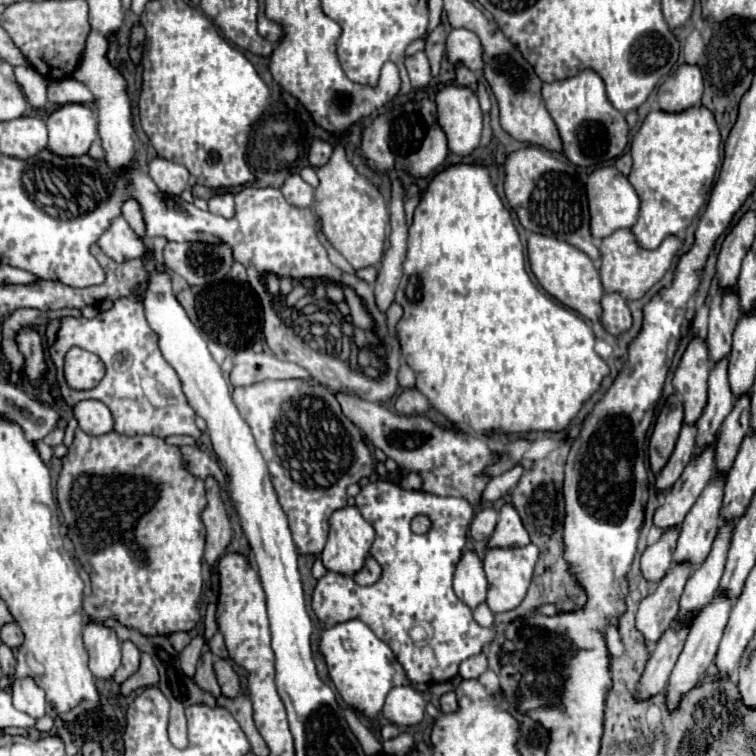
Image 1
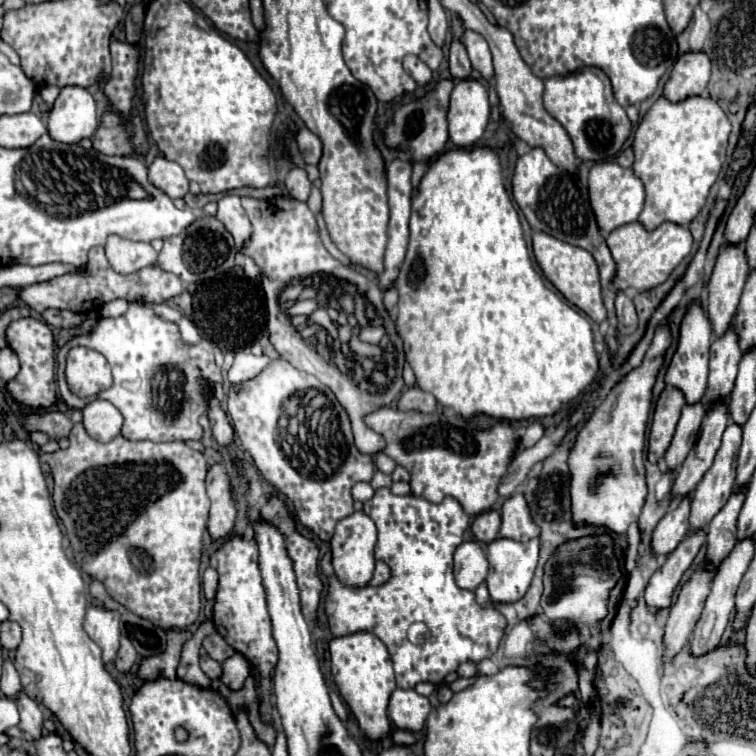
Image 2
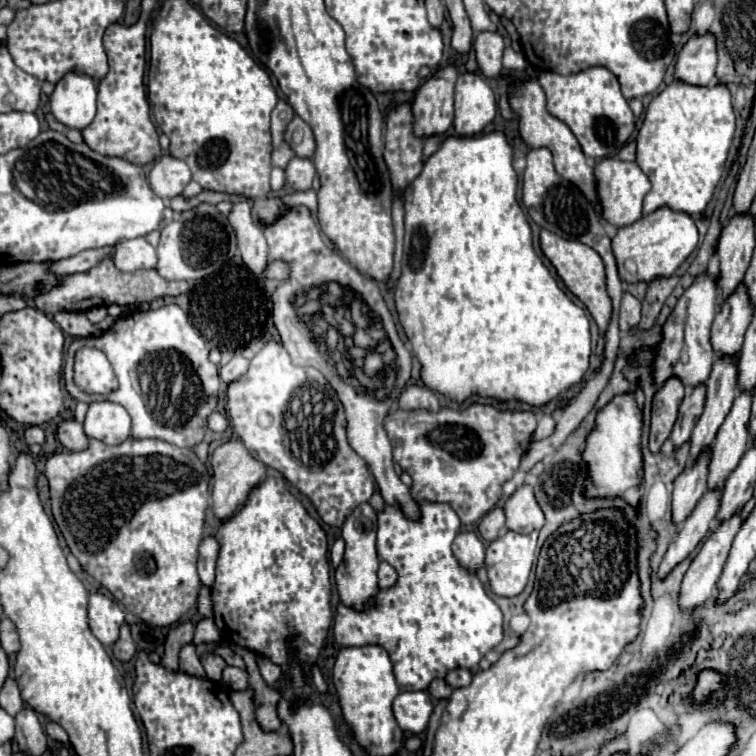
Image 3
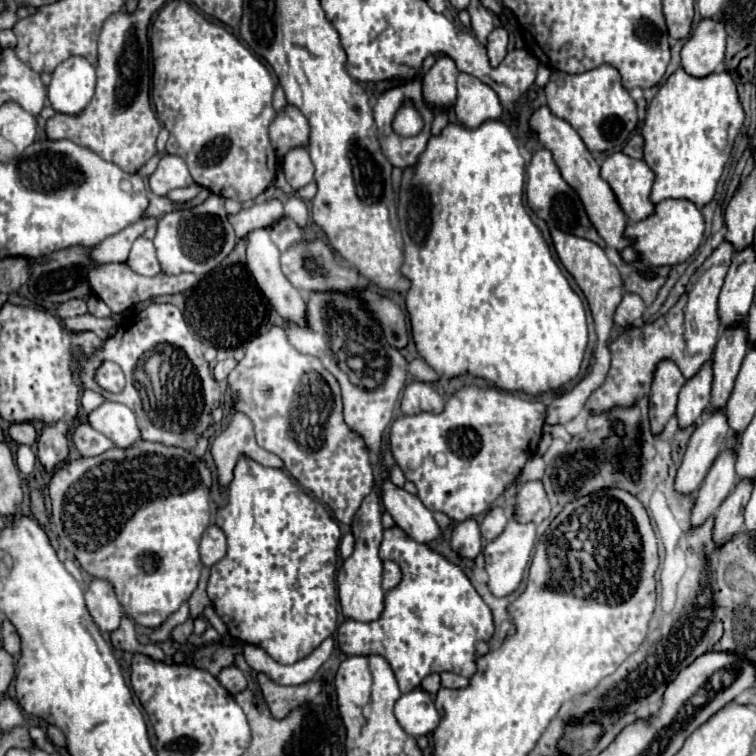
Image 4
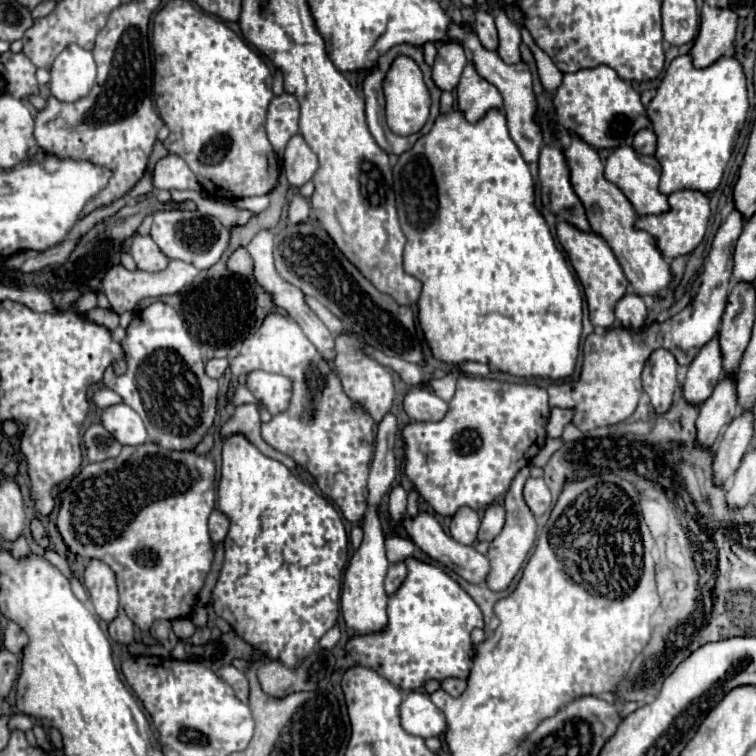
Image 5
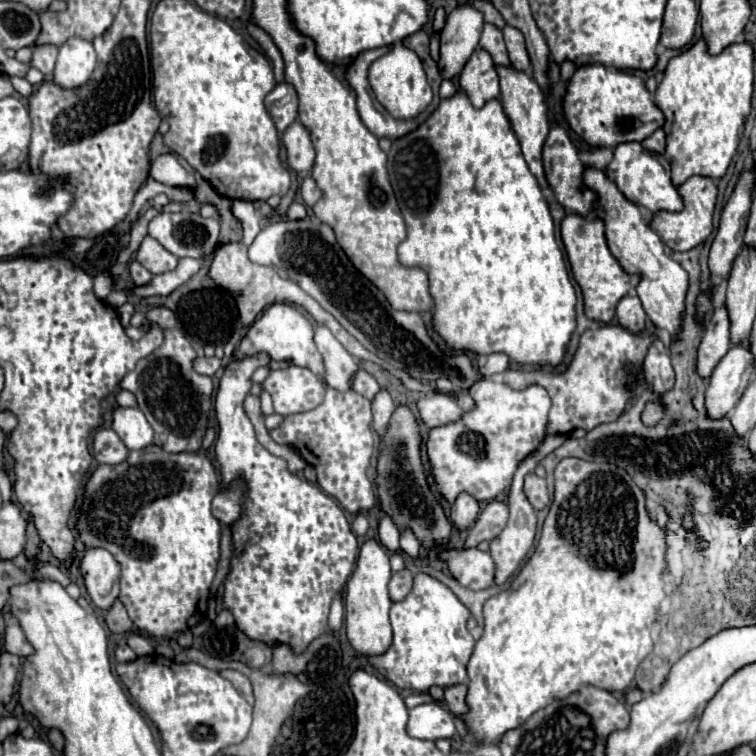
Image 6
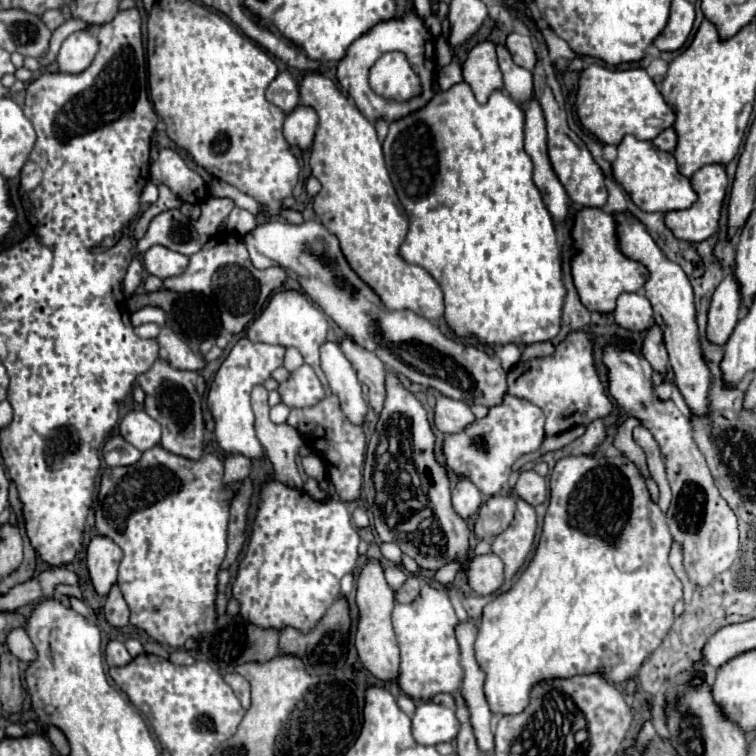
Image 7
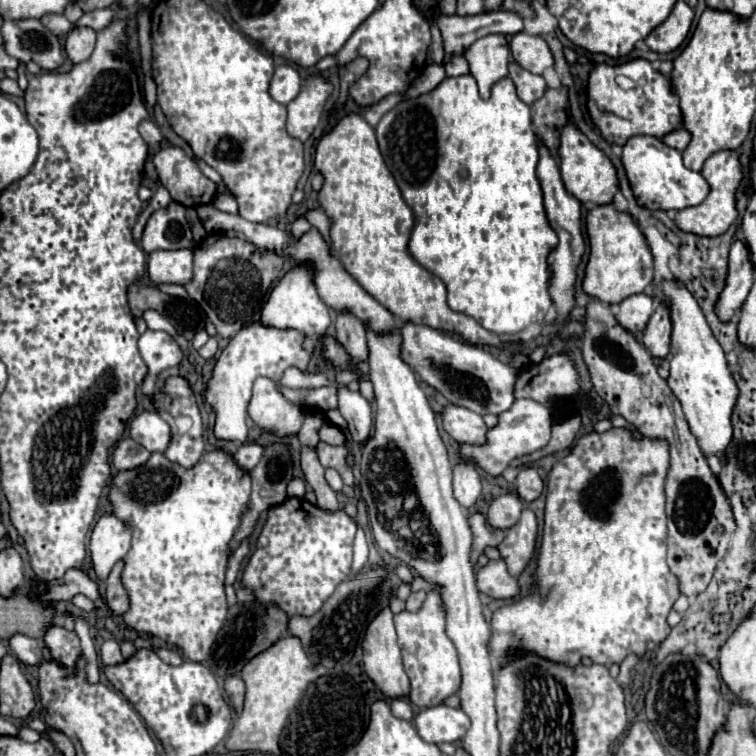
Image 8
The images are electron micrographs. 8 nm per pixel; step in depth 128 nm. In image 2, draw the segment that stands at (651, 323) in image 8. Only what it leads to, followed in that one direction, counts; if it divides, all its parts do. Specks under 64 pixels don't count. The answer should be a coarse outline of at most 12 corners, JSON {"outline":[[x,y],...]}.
{"outline":[[666,386],[654,408],[648,460],[668,450],[684,404],[678,388]]}

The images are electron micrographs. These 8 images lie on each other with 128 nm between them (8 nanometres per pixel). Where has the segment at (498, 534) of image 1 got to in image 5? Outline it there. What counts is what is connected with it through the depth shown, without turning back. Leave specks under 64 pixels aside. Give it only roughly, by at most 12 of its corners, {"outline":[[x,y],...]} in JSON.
{"outline":[[528,478],[524,500],[542,516],[550,506],[550,490],[542,478]]}

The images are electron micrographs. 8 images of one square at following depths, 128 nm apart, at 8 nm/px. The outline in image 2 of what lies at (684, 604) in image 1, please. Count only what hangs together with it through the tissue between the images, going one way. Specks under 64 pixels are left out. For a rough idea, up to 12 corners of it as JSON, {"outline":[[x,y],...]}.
{"outline":[[732,492],[708,524],[706,560],[712,566],[732,552],[744,492]]}

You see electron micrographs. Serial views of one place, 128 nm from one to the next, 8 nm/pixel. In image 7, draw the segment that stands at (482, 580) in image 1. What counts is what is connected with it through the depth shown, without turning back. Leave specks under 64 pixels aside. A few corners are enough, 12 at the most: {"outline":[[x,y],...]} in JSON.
{"outline":[[464,476],[452,490],[452,506],[470,518],[482,504],[480,490]]}

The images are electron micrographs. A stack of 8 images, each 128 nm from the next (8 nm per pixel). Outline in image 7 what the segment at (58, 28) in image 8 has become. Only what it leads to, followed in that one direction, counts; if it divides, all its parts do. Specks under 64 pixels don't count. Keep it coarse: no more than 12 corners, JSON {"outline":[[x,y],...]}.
{"outline":[[46,10],[44,24],[56,30],[66,22],[60,10]]}

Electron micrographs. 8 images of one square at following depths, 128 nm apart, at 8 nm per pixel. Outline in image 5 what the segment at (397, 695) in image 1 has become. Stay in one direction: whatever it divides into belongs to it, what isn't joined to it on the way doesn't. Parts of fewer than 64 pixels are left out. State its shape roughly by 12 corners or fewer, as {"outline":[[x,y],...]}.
{"outline":[[424,692],[400,706],[402,728],[432,738],[446,730],[444,714]]}

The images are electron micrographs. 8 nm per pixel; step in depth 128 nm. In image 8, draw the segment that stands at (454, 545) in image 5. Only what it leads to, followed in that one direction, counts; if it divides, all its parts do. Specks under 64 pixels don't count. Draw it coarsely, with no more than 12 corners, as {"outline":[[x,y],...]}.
{"outline":[[504,560],[478,568],[476,586],[492,598],[520,594]]}

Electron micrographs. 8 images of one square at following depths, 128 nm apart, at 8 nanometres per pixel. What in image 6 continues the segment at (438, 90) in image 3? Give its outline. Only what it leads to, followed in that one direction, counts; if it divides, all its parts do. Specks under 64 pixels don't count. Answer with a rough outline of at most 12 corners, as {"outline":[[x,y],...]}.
{"outline":[[454,8],[440,32],[440,72],[452,80],[478,46],[484,16]]}

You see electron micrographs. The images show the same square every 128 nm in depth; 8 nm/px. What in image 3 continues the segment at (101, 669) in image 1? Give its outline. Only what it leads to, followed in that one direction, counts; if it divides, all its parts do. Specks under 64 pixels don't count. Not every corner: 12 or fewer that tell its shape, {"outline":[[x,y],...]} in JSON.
{"outline":[[96,592],[88,600],[92,634],[106,646],[118,640],[124,610]]}

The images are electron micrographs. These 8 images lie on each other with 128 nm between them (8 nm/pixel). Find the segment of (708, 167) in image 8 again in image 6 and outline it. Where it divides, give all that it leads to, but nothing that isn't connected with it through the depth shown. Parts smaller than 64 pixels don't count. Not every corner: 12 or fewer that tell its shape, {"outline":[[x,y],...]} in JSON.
{"outline":[[692,176],[684,210],[656,212],[650,226],[670,250],[712,234],[716,180]]}

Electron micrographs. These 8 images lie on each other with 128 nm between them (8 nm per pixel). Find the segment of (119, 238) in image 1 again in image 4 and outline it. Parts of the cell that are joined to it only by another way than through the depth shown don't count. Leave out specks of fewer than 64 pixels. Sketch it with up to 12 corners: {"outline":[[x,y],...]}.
{"outline":[[144,236],[132,244],[126,264],[142,276],[162,270],[154,244]]}

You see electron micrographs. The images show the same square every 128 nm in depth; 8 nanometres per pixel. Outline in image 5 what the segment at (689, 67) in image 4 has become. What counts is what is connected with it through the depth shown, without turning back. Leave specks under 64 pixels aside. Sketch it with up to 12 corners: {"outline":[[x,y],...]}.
{"outline":[[700,10],[690,50],[696,68],[732,54],[736,12]]}

